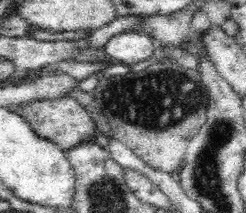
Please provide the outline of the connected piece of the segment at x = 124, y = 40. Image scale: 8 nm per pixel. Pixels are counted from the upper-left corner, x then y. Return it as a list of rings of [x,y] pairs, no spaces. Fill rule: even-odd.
[[[122,32],[112,35],[104,50],[108,60],[132,66],[148,59],[157,46],[156,40],[146,32]]]

